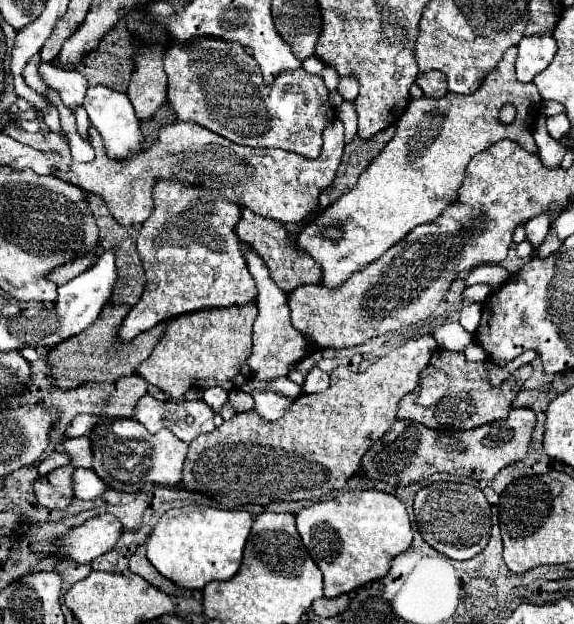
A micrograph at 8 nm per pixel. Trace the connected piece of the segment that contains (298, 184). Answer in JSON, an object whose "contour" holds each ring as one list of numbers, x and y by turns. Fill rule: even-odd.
{"contour":[[335,120,333,124,329,124,329,128,325,128,325,142,323,142,323,152,319,158,315,160,307,160,305,156,299,156,295,152,287,152,287,150,275,150,275,148,249,148,249,146,241,146,235,144,227,138,221,138,219,134,213,134,211,130,197,126,195,122,173,122,169,128,161,128,157,134,155,144,141,152,139,156,131,156,131,160,111,160,105,156,103,152,103,140,99,140,99,132,91,126,89,128,89,140,91,146,95,148,95,160,89,164,81,164,81,162,71,162,69,170,77,174,79,178,79,186,83,190,101,194,105,198,105,204,109,208,109,214,123,226,131,226,131,224,141,224,149,218,151,210,153,210,153,198,151,198,151,190,155,186,155,182,159,178,179,178,179,180,187,180,187,184,207,184,211,188,217,188,227,200,237,202,243,208,249,208,261,216,279,220,283,224,301,224,305,220,309,220,309,216,317,210,319,206,319,194,329,188,333,184,337,166,341,162,343,156,343,124,341,120]]}

